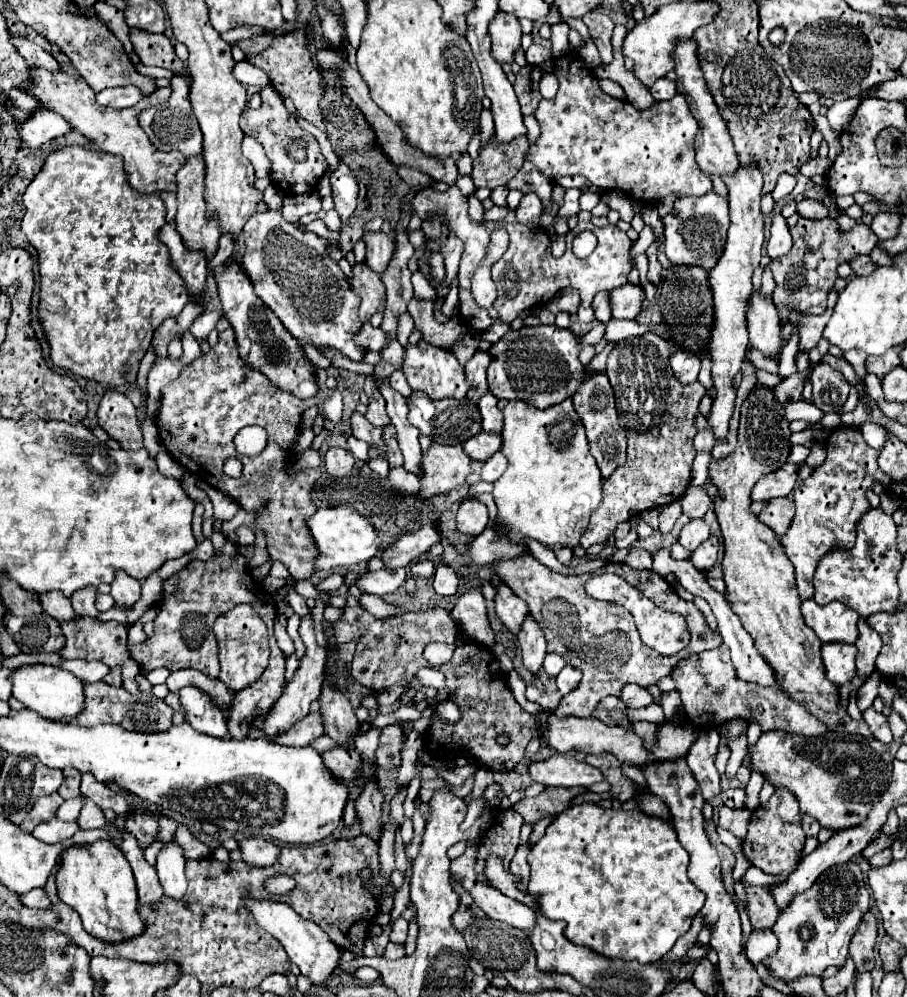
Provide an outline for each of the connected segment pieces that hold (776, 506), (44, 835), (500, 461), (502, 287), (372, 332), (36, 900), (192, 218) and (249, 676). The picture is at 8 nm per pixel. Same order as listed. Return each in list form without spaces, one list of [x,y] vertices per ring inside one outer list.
[[[788,497],[770,499],[768,507],[758,515],[758,519],[768,525],[776,535],[784,535],[794,519],[794,503]]]
[[[53,818],[36,826],[32,834],[38,840],[48,844],[54,844],[71,838],[78,829],[77,822],[64,822]]]
[[[498,451],[492,459],[488,459],[482,467],[482,481],[488,481],[488,483],[494,483],[506,469],[506,457]]]
[[[508,211],[508,215],[502,219],[502,227],[510,235],[510,247],[504,253],[500,261],[492,265],[492,279],[498,285],[498,297],[494,301],[494,309],[498,311],[502,321],[514,321],[522,311],[536,305],[546,305],[560,289],[572,287],[580,291],[580,321],[592,323],[596,321],[592,311],[592,299],[602,289],[614,289],[628,283],[628,273],[632,269],[630,265],[630,247],[632,241],[624,231],[620,231],[616,225],[596,227],[592,223],[578,223],[584,225],[584,229],[592,231],[598,237],[598,247],[584,259],[578,259],[572,253],[572,239],[574,231],[568,231],[568,249],[566,253],[556,259],[550,253],[550,237],[544,229],[536,227],[536,231],[516,219],[516,211]]]
[[[366,323],[356,335],[356,343],[366,351],[382,351],[388,345],[388,335],[380,327],[372,327],[370,323]]]
[[[32,889],[22,897],[24,905],[30,905],[34,909],[46,909],[50,905],[50,897],[46,895],[44,889]]]
[[[188,157],[186,165],[180,169],[178,177],[178,213],[176,213],[176,229],[184,239],[184,245],[188,249],[200,249],[206,255],[214,255],[218,249],[218,239],[220,239],[220,225],[216,219],[208,217],[208,207],[204,201],[204,161],[202,157]]]
[[[236,605],[234,609],[218,615],[212,627],[218,641],[218,659],[220,659],[220,679],[226,683],[230,691],[240,691],[246,685],[254,683],[266,669],[270,647],[268,647],[268,631],[264,621],[254,615],[254,609],[248,605]]]

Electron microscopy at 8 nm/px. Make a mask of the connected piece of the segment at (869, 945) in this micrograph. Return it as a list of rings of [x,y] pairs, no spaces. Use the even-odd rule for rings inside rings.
[[[868,911],[862,919],[862,923],[858,925],[852,941],[850,941],[850,957],[856,963],[856,971],[872,971],[874,967],[874,945],[876,945],[876,935],[878,935],[878,927],[876,927],[876,917],[872,911]]]

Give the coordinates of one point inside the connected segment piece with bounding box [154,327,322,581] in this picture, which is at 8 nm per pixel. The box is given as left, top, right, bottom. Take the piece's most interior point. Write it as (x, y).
(215, 396)

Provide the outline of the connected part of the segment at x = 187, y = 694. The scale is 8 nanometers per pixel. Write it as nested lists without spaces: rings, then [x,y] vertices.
[[[184,687],[180,689],[180,701],[186,711],[188,723],[206,735],[212,737],[226,737],[226,721],[224,713],[212,705],[208,695],[198,687]]]

